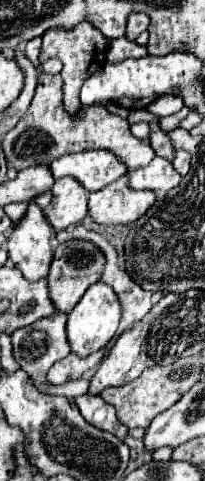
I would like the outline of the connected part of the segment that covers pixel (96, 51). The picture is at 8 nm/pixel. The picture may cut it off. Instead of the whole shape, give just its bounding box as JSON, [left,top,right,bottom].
[41,21,107,115]

